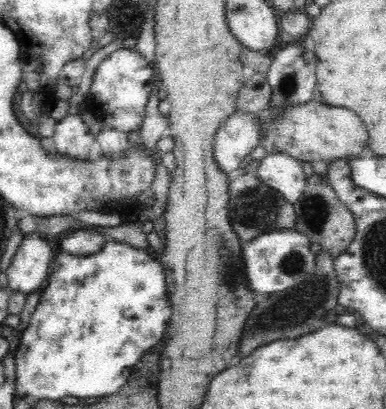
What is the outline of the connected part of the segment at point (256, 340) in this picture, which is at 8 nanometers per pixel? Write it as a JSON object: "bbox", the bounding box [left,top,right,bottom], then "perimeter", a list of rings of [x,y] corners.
{"bbox":[238,249,339,357],"perimeter":[[[321,249],[316,254],[317,265],[315,271],[308,277],[308,281],[301,283],[287,291],[271,294],[255,302],[253,309],[247,315],[246,322],[238,343],[238,356],[247,357],[261,345],[279,339],[295,339],[303,333],[317,329],[317,321],[325,315],[325,311],[337,305],[339,281],[335,277],[334,257],[327,250]]]}

